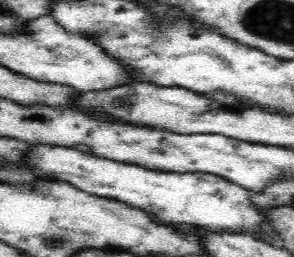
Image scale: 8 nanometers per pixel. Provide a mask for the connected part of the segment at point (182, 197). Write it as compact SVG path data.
M36 145L29 155L33 170L38 175L47 175L98 197L116 199L152 215L164 224L186 224L206 232L242 232L242 234L262 234L269 224L264 215L249 196L249 190L236 185L219 175L205 171L152 171L136 164L127 164L100 158L90 153L64 146Z

